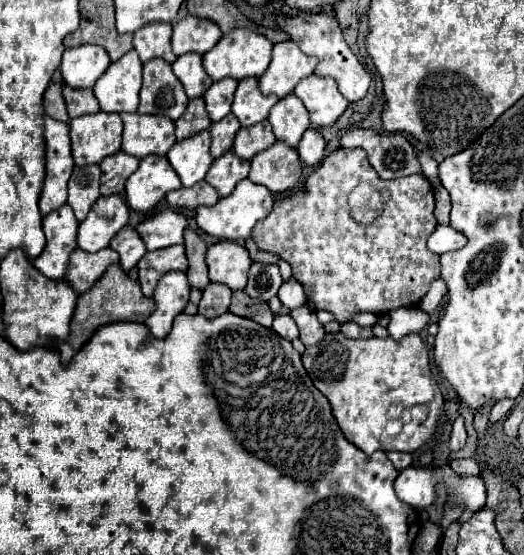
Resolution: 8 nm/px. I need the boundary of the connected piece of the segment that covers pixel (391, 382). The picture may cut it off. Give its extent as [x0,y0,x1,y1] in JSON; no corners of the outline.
[302,333,444,455]

